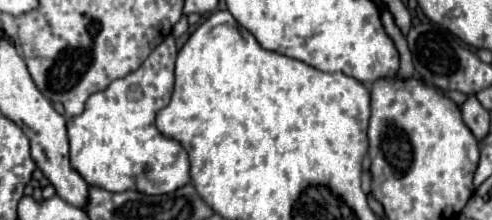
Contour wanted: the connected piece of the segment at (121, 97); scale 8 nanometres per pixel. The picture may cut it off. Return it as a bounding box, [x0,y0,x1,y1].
[67,36,189,194]

